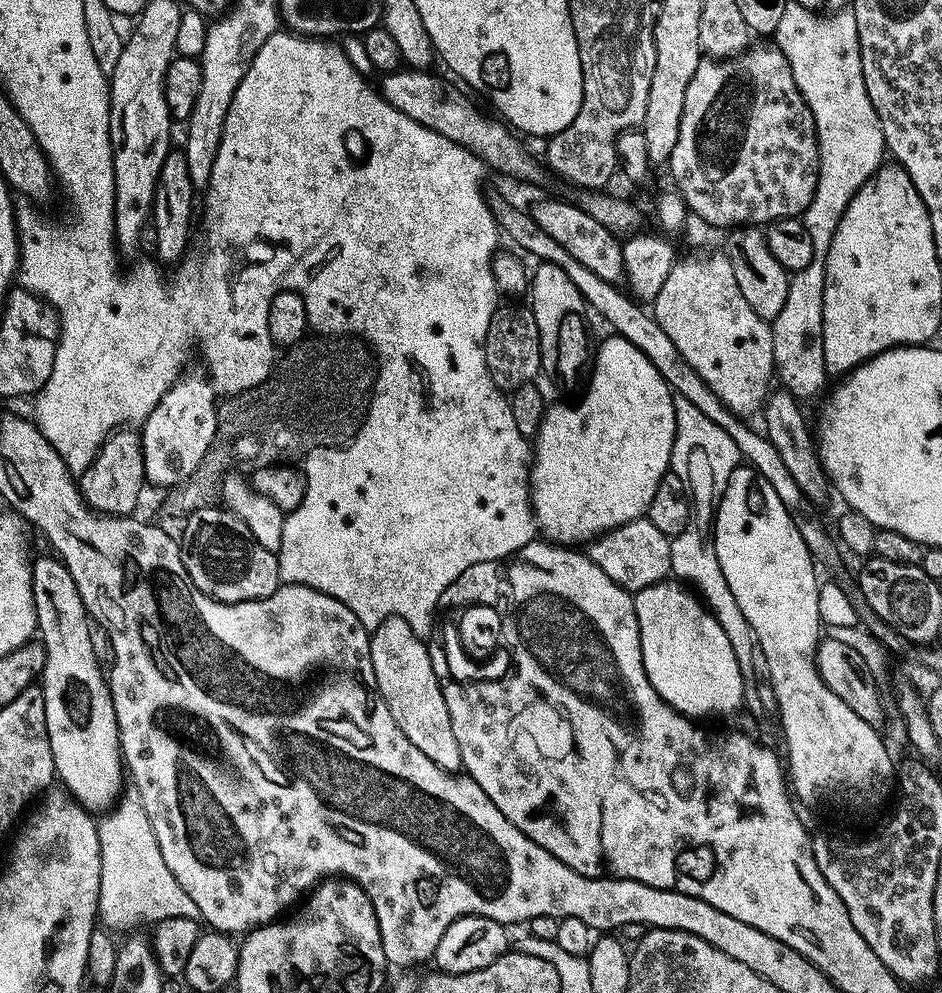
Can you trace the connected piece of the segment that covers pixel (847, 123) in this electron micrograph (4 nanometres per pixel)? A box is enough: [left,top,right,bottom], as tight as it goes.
[771,84,886,402]

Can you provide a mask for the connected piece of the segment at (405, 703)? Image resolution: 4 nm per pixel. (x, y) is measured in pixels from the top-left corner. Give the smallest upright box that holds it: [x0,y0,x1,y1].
[370,616,462,773]

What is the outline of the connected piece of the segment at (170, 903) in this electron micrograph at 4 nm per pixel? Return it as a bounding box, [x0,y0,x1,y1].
[98,800,200,929]

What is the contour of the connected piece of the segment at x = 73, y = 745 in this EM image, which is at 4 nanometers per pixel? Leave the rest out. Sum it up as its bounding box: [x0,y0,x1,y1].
[32,555,126,814]

